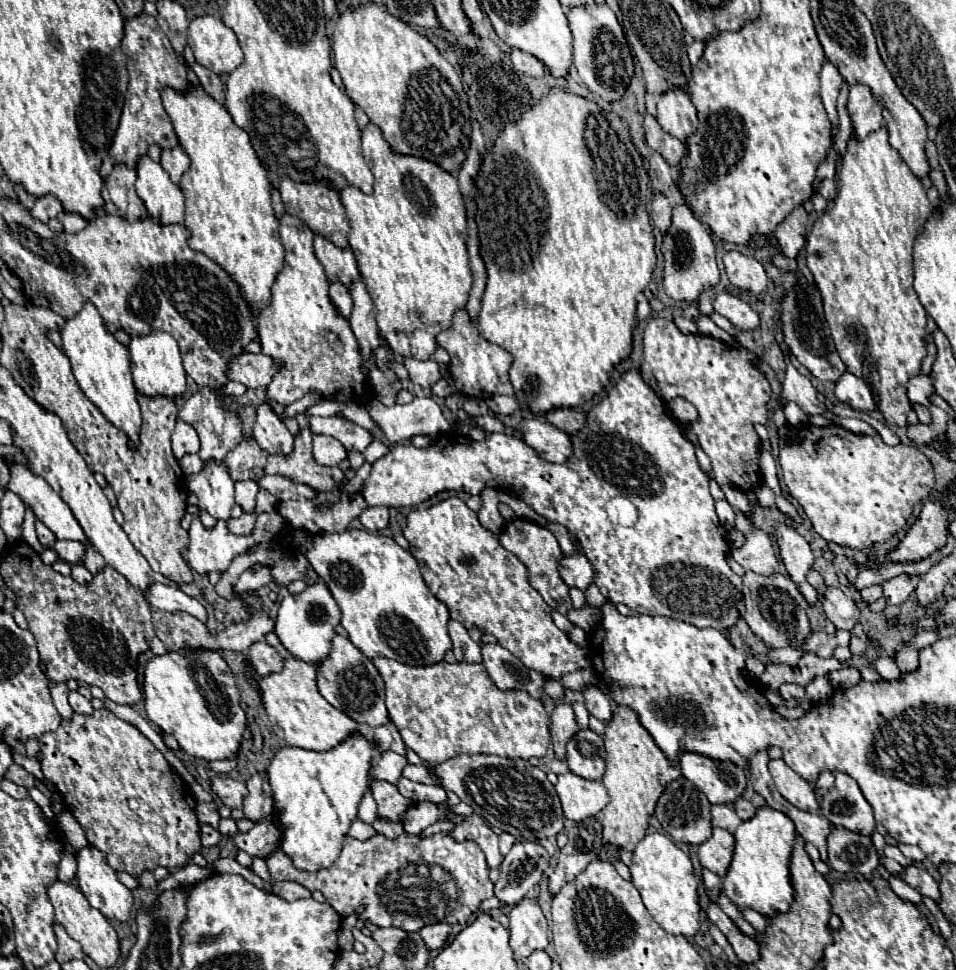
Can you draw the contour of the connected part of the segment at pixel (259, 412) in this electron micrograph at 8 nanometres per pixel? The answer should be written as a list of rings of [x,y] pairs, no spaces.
[[[266,401],[256,409],[256,421],[252,431],[252,437],[268,453],[290,453],[294,447],[294,437]]]

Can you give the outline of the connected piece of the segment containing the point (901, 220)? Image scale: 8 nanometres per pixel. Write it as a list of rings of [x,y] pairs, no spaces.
[[[880,127],[880,131],[872,131],[872,135],[866,135],[864,139],[850,135],[844,167],[838,175],[838,197],[814,223],[806,243],[808,269],[822,293],[824,313],[836,351],[850,373],[864,377],[874,385],[880,395],[878,409],[890,425],[900,427],[906,425],[906,413],[912,409],[912,403],[906,397],[906,383],[912,375],[918,375],[920,361],[926,355],[926,311],[914,291],[912,245],[932,211],[924,185],[888,143],[888,129]]]

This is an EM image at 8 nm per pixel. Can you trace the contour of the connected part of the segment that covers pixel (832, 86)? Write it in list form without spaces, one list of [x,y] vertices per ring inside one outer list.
[[[824,63],[822,67],[822,73],[820,73],[820,97],[822,97],[822,103],[826,107],[826,113],[828,113],[828,119],[832,123],[832,133],[834,137],[838,135],[838,113],[836,113],[836,99],[838,99],[838,91],[840,91],[840,85],[842,85],[842,75],[838,73],[838,69],[832,65],[832,63]]]

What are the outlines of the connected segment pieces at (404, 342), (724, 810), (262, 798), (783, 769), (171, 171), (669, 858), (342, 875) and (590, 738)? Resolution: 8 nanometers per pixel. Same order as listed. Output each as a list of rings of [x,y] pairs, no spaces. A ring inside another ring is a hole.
[[[368,123],[362,131],[362,151],[374,175],[374,193],[366,195],[358,187],[340,189],[340,199],[352,227],[348,243],[364,283],[368,283],[368,291],[372,291],[376,323],[382,337],[388,341],[388,347],[396,355],[426,361],[436,349],[436,335],[452,325],[454,311],[466,305],[472,287],[472,271],[468,267],[466,251],[468,231],[464,199],[456,177],[428,159],[392,151],[390,143],[374,123]]]
[[[712,805],[712,825],[722,827],[730,833],[738,829],[742,819],[736,815],[736,811],[730,805]]]
[[[256,773],[246,781],[248,797],[244,799],[244,813],[252,821],[260,821],[262,817],[268,817],[274,813],[274,799],[272,789],[268,783],[266,773]]]
[[[772,759],[768,763],[768,769],[776,783],[776,789],[784,799],[788,799],[794,807],[802,811],[810,811],[810,813],[820,811],[820,805],[816,801],[816,795],[810,783],[802,779],[794,769],[790,769],[782,759]]]
[[[174,147],[174,149],[164,149],[162,157],[160,157],[160,165],[164,167],[164,171],[170,175],[170,179],[174,183],[180,181],[182,173],[190,167],[190,159],[184,153],[182,147]]]
[[[650,833],[634,849],[630,875],[646,909],[664,931],[684,937],[698,931],[698,881],[694,877],[694,867],[688,853],[678,849],[666,835]]]
[[[448,831],[434,833],[434,835],[408,835],[402,833],[396,839],[388,839],[380,833],[366,841],[358,841],[352,837],[344,839],[344,847],[340,857],[334,861],[332,867],[324,871],[300,871],[298,867],[292,867],[292,861],[284,851],[276,851],[274,855],[266,857],[266,865],[270,869],[270,875],[274,881],[296,881],[304,885],[310,891],[322,891],[326,901],[340,913],[350,915],[360,905],[366,907],[366,911],[360,915],[360,919],[374,923],[376,927],[402,927],[406,931],[418,931],[424,925],[432,923],[464,923],[472,913],[478,911],[480,903],[484,899],[490,899],[494,895],[494,885],[488,879],[488,865],[484,859],[484,853],[476,843],[472,841],[456,841],[450,837]]]
[[[590,729],[578,731],[566,747],[566,763],[572,773],[584,779],[600,779],[604,775],[604,743]]]

